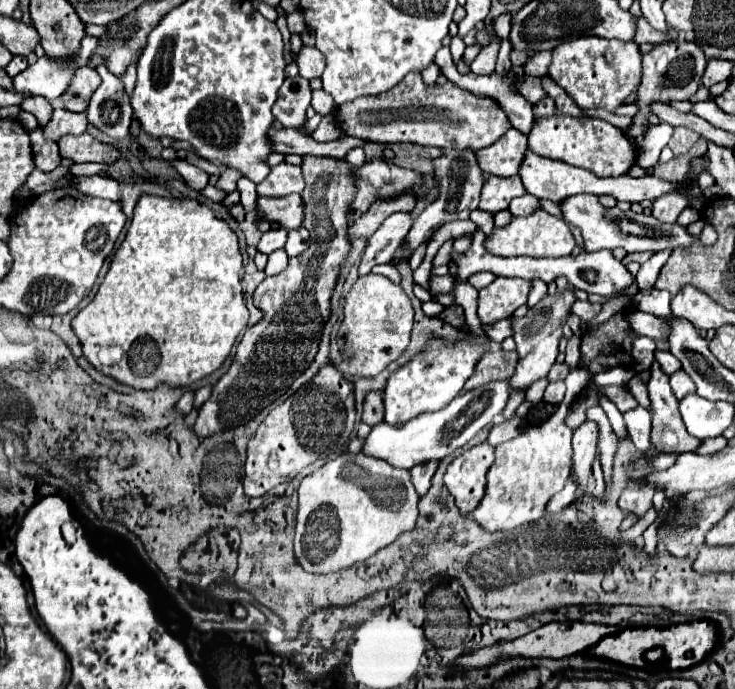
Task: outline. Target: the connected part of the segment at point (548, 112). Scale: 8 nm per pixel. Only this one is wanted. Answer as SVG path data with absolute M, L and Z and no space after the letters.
M545 97L545 99L541 99L539 103L533 105L533 115L535 115L535 119L551 117L551 115L555 115L555 113L557 113L557 109L555 109L555 101L553 101L551 97Z

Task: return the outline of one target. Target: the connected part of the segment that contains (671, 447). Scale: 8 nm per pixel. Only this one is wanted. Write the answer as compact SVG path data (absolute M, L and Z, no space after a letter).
M653 361L649 377L649 399L653 407L653 431L651 443L661 453L685 453L699 447L699 439L689 435L677 407L677 397L669 387L669 377L661 371L659 363Z

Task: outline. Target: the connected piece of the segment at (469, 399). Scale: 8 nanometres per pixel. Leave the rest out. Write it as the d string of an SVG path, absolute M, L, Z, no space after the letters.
M505 379L489 381L483 387L457 395L457 399L453 399L453 403L449 403L449 407L439 409L439 411L421 413L419 417L411 419L409 423L403 423L401 427L381 421L367 435L363 453L381 457L381 459L393 463L395 467L403 467L403 469L411 469L413 465L425 463L429 459L441 461L443 457L451 455L455 449L463 447L469 439L473 439L485 425L489 425L493 421L493 417L505 409L507 399L509 399L509 381L505 381Z

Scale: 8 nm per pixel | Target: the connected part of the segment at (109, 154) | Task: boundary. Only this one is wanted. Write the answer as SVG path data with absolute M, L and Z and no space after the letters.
M87 131L81 135L63 135L59 139L59 151L63 157L73 159L73 163L115 163L121 157L117 147L97 141Z

